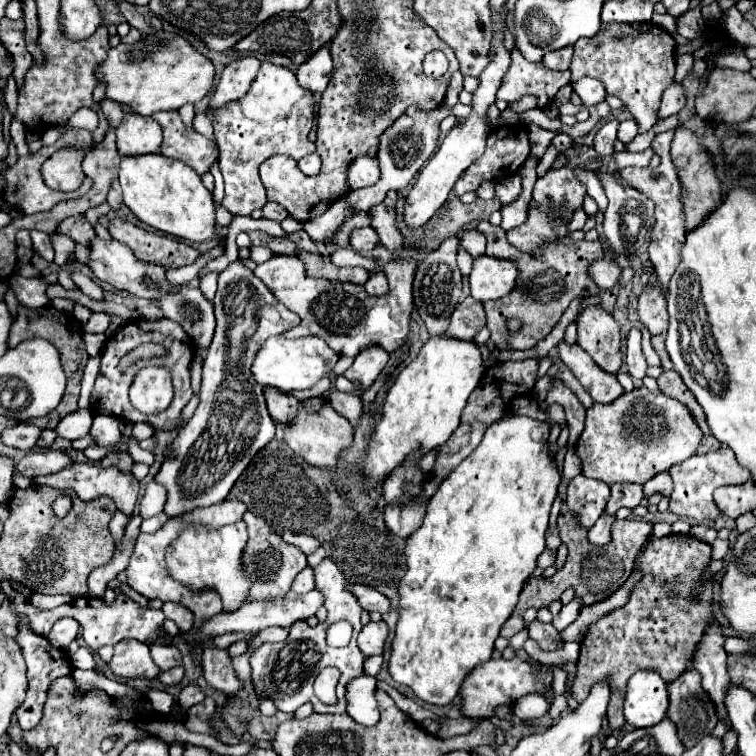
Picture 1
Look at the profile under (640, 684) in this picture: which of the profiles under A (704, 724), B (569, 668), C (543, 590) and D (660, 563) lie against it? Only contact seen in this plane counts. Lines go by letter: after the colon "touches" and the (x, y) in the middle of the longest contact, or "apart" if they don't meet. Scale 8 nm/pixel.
A: touches (668, 700)
B: apart
C: apart
D: touches (626, 686)

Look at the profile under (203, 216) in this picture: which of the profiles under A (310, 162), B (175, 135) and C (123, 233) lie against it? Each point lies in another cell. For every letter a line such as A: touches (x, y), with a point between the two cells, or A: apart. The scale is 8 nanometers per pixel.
A: apart
B: touches (181, 161)
C: touches (179, 239)

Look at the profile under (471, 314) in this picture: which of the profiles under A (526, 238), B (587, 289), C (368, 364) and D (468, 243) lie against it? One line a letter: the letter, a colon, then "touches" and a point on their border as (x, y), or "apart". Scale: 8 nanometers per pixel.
A: apart
B: touches (484, 314)
C: apart
D: apart

